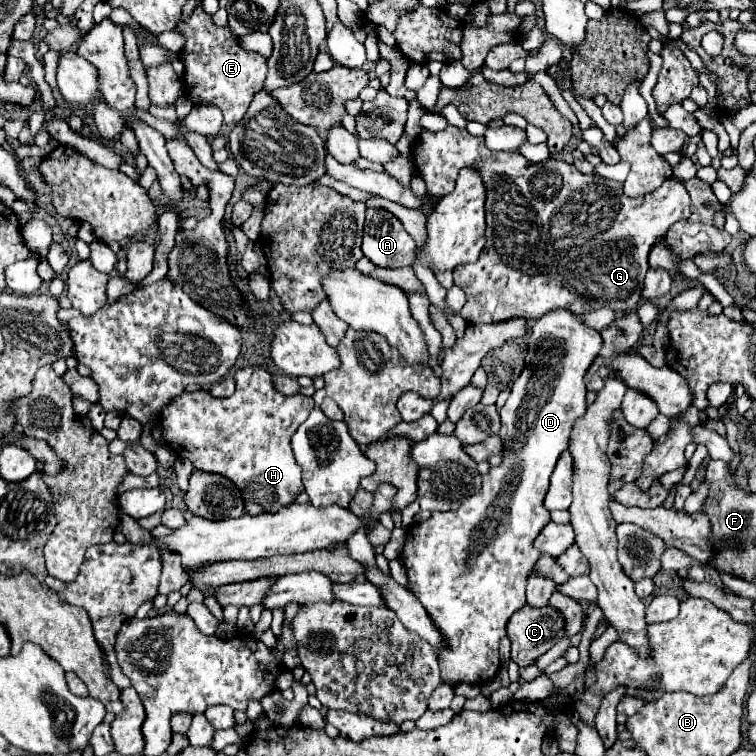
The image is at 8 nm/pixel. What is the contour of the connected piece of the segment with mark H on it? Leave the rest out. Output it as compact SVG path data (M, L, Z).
M247 366L237 370L235 380L239 388L229 398L211 398L207 390L185 392L179 398L175 398L171 406L167 406L161 412L163 440L173 448L177 456L191 460L191 464L197 470L227 476L243 492L247 514L277 512L277 508L291 504L295 496L303 492L301 482L303 470L295 462L295 454L291 450L291 436L313 410L313 398L303 394L283 396L281 392L275 390L271 374L261 366Z

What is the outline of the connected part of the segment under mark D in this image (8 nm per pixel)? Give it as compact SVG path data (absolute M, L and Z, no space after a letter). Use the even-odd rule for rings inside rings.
M551 310L551 314L535 320L531 324L527 340L529 350L525 358L525 370L513 384L507 404L499 410L499 436L505 444L503 464L499 468L491 468L489 474L483 476L481 490L475 496L467 498L457 510L433 512L429 520L411 526L401 554L401 562L411 582L409 590L421 600L421 604L443 630L449 642L449 648L439 654L439 666L443 682L451 686L461 682L471 682L479 686L487 684L497 676L501 668L499 640L505 636L505 624L511 614L525 606L523 590L527 586L529 572L541 558L533 542L539 536L539 530L543 530L543 526L551 522L551 512L543 506L549 478L559 454L569 444L569 434L575 420L581 418L587 410L587 390L583 384L583 376L603 346L601 334L595 328L587 326L579 318L579 314L571 314L569 310Z

